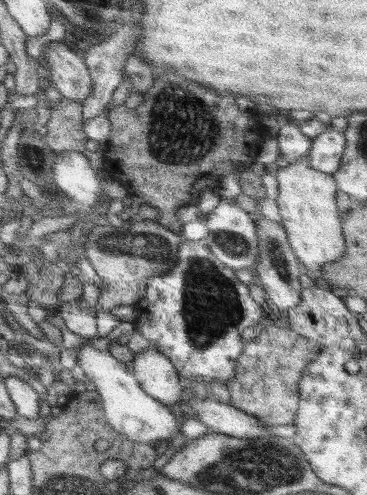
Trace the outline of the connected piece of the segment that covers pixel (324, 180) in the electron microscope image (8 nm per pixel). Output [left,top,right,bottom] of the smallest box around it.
[275,156,346,279]

